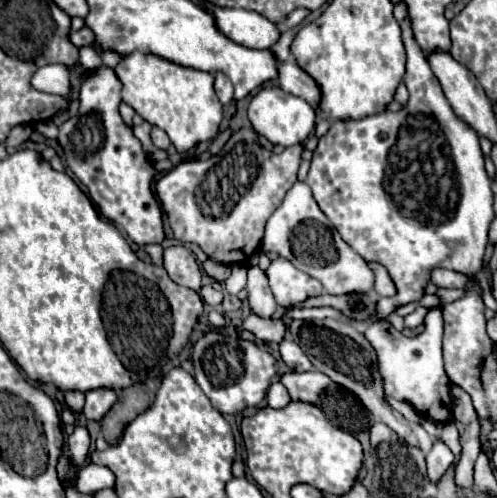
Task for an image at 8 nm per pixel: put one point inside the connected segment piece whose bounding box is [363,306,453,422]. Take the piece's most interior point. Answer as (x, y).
(412, 368)

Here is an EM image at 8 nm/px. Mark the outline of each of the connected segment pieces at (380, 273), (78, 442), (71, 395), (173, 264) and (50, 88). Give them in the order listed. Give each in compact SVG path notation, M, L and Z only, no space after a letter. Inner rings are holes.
M369 262L369 268L371 268L373 274L375 274L375 286L373 286L373 290L375 290L379 296L393 296L393 294L395 294L395 284L393 284L393 280L389 278L387 270L381 268L381 264L377 264L377 262Z
M77 424L75 430L73 430L73 434L67 438L67 448L69 448L69 454L71 454L71 464L79 466L87 458L89 444L91 444L91 440L89 440L87 428Z
M69 390L65 392L65 404L73 410L73 412L81 412L83 404L85 404L85 394L77 392L77 390Z
M179 244L179 246L167 248L163 254L163 266L175 284L199 292L201 268L195 260L195 254L187 246Z
M51 64L45 68L39 68L35 76L31 78L31 86L39 92L59 94L67 96L69 92L69 76L65 74L65 68L61 64Z

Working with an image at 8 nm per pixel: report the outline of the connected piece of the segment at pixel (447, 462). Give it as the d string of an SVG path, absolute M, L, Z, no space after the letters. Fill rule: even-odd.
M435 440L431 452L427 454L427 472L431 482L437 482L453 462L455 462L455 456L449 450L449 446L443 440Z

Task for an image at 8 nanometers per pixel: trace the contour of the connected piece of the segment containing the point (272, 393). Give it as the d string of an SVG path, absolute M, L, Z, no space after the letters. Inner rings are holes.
M273 382L269 386L269 390L267 390L267 402L269 402L271 408L283 408L283 406L287 406L291 402L287 388L281 382Z

